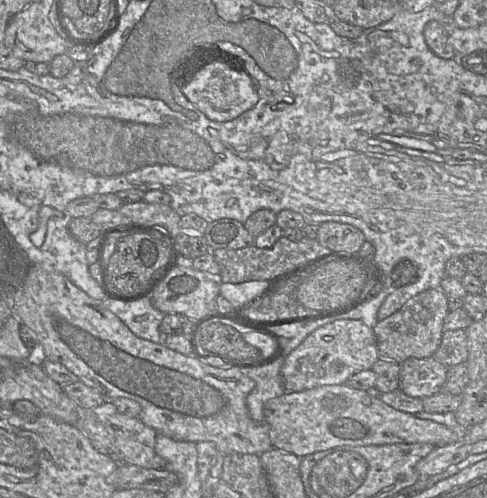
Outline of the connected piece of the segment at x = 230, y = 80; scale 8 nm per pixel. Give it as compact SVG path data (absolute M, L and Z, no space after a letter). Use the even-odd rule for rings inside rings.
M224 61L211 64L206 62L190 77L179 79L179 87L183 95L209 120L226 122L251 109L259 100L259 96L251 77L244 71L232 69Z

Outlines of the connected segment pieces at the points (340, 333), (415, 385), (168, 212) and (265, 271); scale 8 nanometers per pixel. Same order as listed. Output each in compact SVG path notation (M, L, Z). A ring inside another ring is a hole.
M336 320L317 328L285 357L281 367L283 387L286 392L301 392L318 386L345 384L352 375L372 369L378 359L372 328L360 320Z
M433 356L408 358L401 364L399 390L414 398L430 397L443 390L447 371Z
M144 201L123 203L118 211L131 223L124 225L163 225L176 236L180 231L180 216L168 204L151 204Z
M281 237L270 248L257 248L252 245L240 249L216 249L213 250L213 258L219 266L222 283L240 284L249 281L272 280L281 275L295 272L329 252L331 250L322 246L317 239L304 237L299 241L291 241Z

